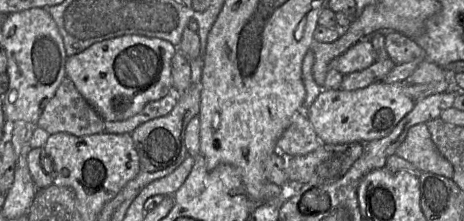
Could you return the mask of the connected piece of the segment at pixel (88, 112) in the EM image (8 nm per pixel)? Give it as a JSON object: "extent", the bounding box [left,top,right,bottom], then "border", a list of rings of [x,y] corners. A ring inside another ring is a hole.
{"extent":[37,76,104,137],"border":[[[66,76],[43,109],[37,127],[50,135],[69,133],[80,137],[104,133],[104,123],[103,118]]]}

